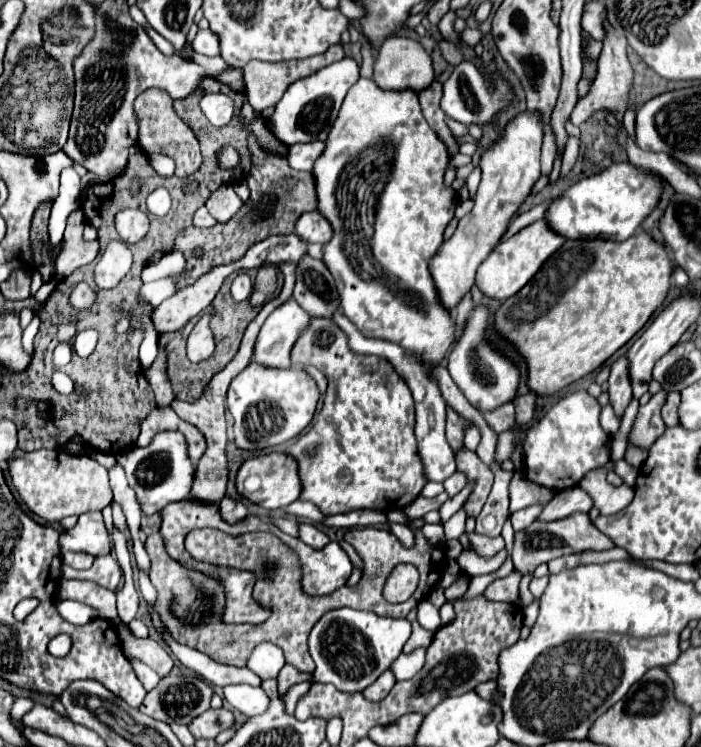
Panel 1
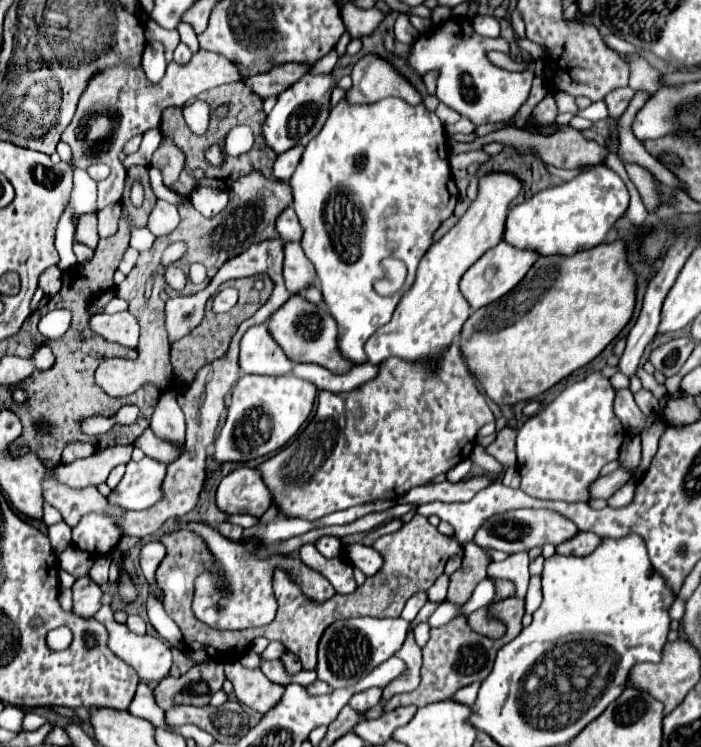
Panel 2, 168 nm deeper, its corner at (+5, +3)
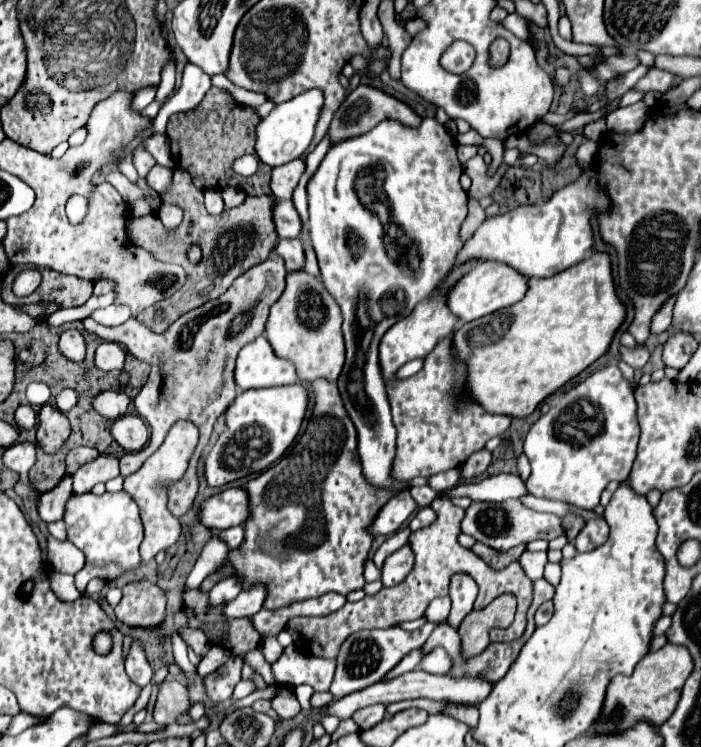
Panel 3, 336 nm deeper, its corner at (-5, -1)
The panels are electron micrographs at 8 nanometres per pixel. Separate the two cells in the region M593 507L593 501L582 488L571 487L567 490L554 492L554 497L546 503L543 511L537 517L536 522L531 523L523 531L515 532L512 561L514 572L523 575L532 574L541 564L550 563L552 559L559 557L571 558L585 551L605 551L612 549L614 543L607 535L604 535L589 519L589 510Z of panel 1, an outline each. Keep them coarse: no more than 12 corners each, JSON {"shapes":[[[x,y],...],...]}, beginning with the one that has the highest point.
{"shapes":[[[578,486],[554,492],[536,522],[589,513],[593,501]],[[577,512],[515,532],[514,572],[614,543]]]}

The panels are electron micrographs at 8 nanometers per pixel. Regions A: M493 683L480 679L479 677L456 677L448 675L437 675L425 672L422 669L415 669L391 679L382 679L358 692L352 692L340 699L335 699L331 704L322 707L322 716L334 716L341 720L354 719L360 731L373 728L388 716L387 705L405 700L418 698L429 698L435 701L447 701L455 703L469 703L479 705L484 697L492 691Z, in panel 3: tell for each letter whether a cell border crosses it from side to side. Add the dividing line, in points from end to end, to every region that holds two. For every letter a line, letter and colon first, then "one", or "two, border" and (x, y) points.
A: two, border (386, 705), (379, 702), (360, 707), (351, 718)

